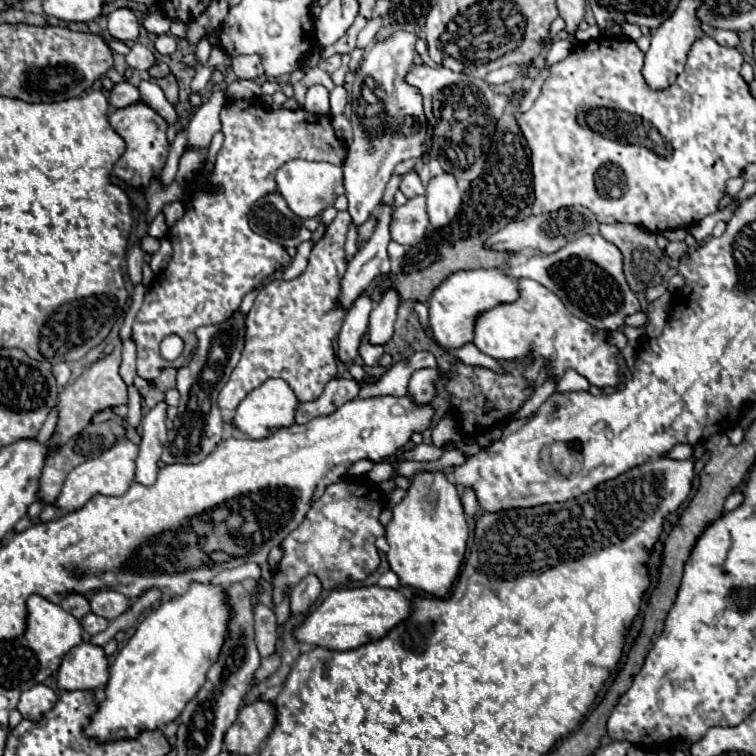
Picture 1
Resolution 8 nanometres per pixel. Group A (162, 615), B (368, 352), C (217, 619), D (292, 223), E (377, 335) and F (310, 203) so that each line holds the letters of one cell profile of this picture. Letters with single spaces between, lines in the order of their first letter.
A C
B
D
E
F

